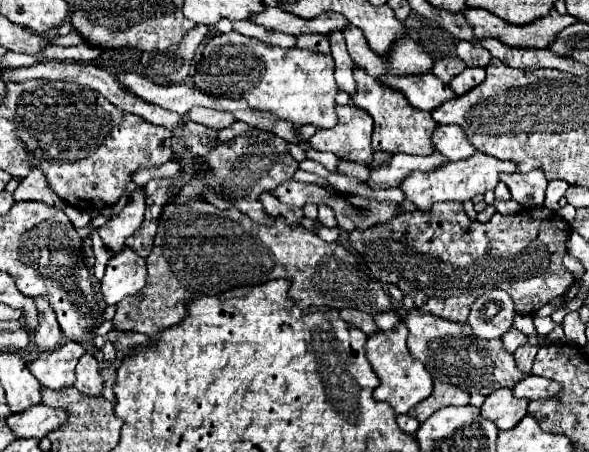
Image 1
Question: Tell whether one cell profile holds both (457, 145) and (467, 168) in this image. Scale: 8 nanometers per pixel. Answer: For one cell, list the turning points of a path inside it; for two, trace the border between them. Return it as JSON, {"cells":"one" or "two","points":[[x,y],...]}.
{"cells":"two","points":[[449,162],[467,159],[468,157],[471,157],[477,150]]}

